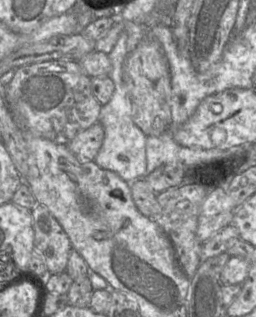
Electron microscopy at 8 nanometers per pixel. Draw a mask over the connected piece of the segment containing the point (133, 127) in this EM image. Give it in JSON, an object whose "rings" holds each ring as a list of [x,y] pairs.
{"rings":[[[123,30],[108,54],[111,62],[110,79],[115,90],[110,101],[101,106],[98,122],[104,128],[103,144],[96,155],[94,162],[102,169],[110,170],[118,174],[124,181],[131,183],[137,179],[145,178],[146,172],[146,138],[143,131],[132,119],[131,100],[128,87],[122,77],[122,65],[127,56],[127,33]]]}

